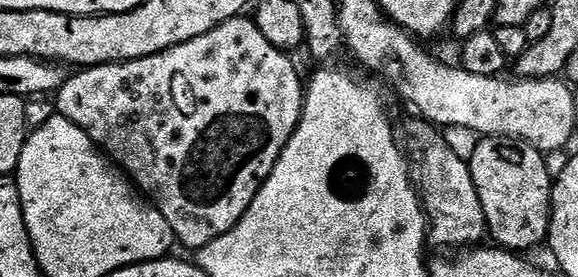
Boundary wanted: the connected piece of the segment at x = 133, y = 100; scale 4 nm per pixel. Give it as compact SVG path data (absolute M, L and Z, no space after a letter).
M237 17L210 29L210 33L202 33L157 55L129 59L126 63L103 63L100 67L86 67L69 74L59 91L55 92L55 114L74 121L78 129L82 129L92 138L92 142L147 196L152 206L160 210L162 217L166 217L173 236L179 242L181 239L191 249L199 249L234 229L234 225L244 216L246 209L250 209L254 197L270 177L278 157L286 149L290 137L300 123L306 87L302 79L300 83L300 75L292 64L292 58L289 52L279 51L274 45L270 45L270 41L266 41L266 37L262 37L262 29L258 29L255 18Z

